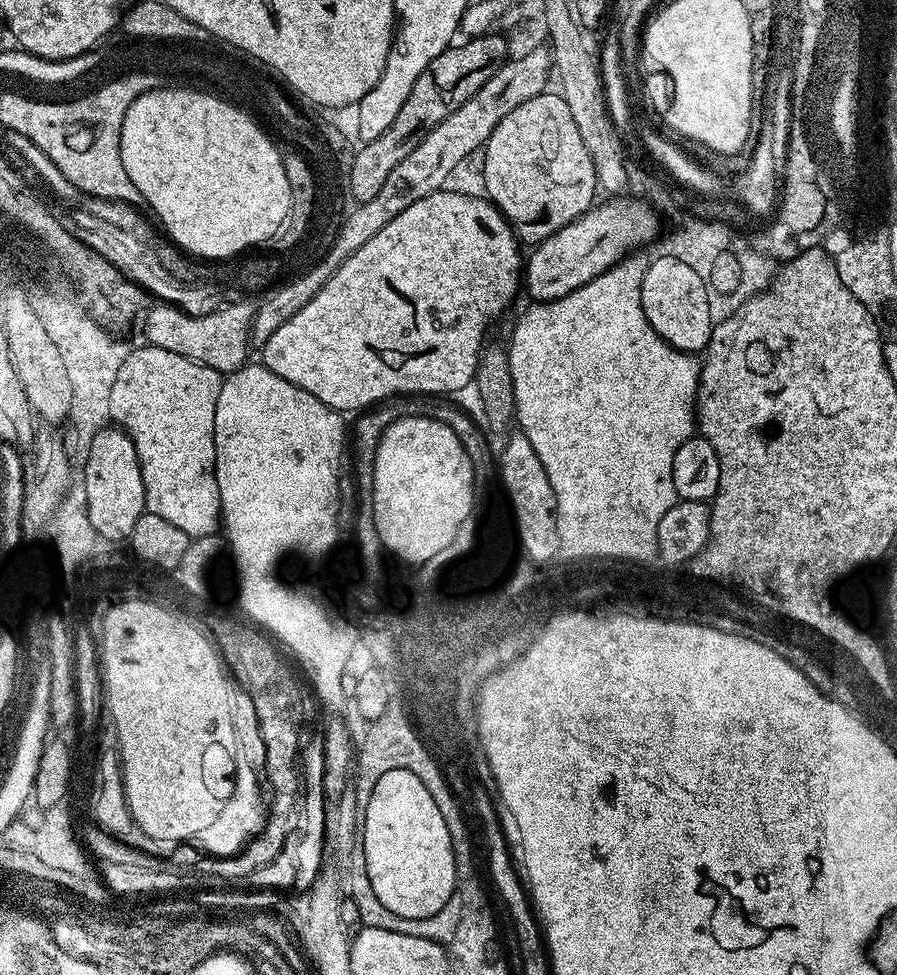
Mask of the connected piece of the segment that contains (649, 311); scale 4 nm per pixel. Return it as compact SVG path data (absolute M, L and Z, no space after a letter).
M665 254L651 259L642 280L642 308L647 321L668 344L681 352L701 353L708 347L714 323L708 305L709 287L686 262Z

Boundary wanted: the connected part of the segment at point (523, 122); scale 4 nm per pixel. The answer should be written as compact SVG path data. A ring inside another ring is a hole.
M545 90L540 95L530 98L530 102L522 102L518 110L510 110L510 114L506 114L506 118L502 118L498 126L494 126L488 143L482 149L483 156L483 191L487 199L508 219L517 237L524 242L529 240L529 245L539 244L540 241L550 238L550 234L562 230L562 226L574 222L593 207L597 199L595 196L598 195L598 183L594 162L591 161L590 153L582 142L569 106L555 91L552 93L552 90Z

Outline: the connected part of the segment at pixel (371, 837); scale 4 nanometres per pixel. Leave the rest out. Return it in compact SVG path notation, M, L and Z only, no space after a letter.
M395 769L375 780L371 788L372 793L368 796L362 821L366 870L374 894L387 910L403 918L422 919L437 915L457 888L455 854L452 852L450 833L446 830L441 811L419 778L408 770Z

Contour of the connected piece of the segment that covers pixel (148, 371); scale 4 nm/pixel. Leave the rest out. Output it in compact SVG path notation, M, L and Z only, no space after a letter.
M142 344L140 348L133 347L123 361L110 393L111 423L132 439L138 454L145 509L150 514L158 514L158 518L166 518L166 522L178 526L190 538L215 533L222 524L214 450L214 410L222 384L221 373L212 367L161 347Z

